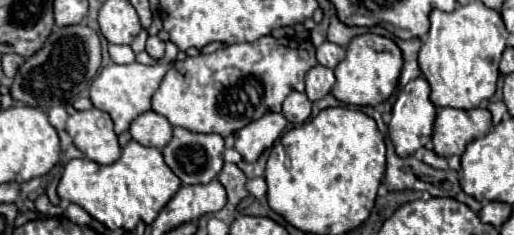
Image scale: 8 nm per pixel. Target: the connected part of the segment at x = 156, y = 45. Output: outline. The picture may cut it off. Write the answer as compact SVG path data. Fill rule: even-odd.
M150 36L150 38L146 40L146 52L148 52L154 60L160 60L160 58L164 56L164 48L166 48L166 44L164 44L158 36Z

